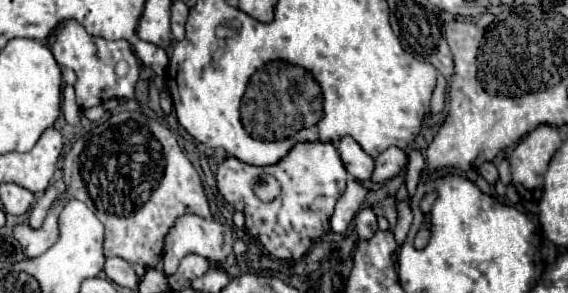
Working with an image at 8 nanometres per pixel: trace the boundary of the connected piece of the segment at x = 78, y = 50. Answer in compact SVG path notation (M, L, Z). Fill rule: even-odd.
M67 20L59 30L55 44L51 46L53 56L61 66L75 70L75 96L81 110L103 104L109 98L135 98L135 84L139 80L139 64L133 56L127 40L105 40L87 34L87 30L75 20Z

